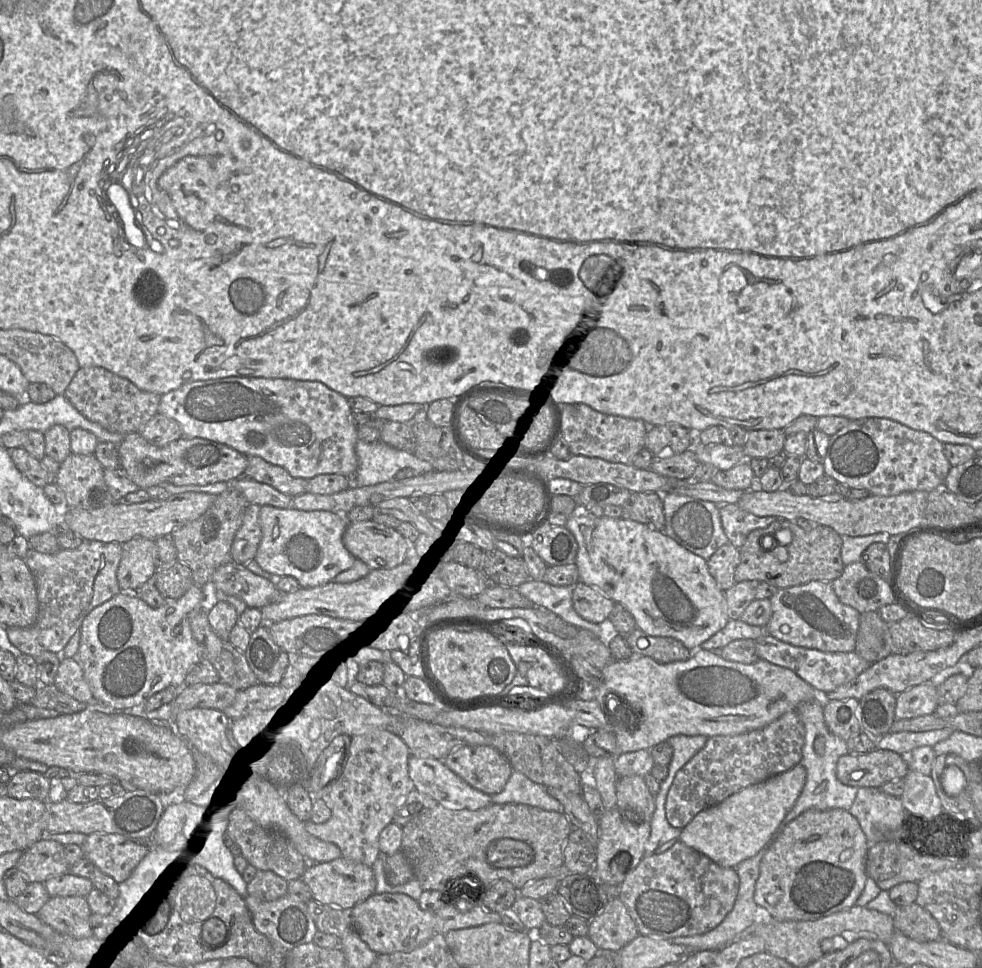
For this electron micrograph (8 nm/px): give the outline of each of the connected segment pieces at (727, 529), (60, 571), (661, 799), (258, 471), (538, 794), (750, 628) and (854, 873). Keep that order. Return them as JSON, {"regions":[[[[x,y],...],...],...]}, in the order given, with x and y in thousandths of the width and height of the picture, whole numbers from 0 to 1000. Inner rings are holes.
{"regions":[[[[751,521],[732,523],[736,548],[742,561],[751,567],[759,561],[767,548],[780,545],[792,536],[789,533],[770,533],[755,526]]],[[[86,558],[77,567],[61,567],[56,572],[45,572],[30,567],[24,576],[37,602],[39,636],[35,646],[26,649],[8,648],[9,662],[22,675],[36,679],[45,673],[63,676],[72,658],[81,651],[86,638],[99,626],[124,611],[119,599],[119,588],[124,575],[124,563],[120,560]]],[[[678,802],[672,808],[671,817],[667,822],[667,838],[662,848],[662,864],[657,872],[657,884],[665,882],[671,874],[692,864],[693,856],[684,854],[677,842],[677,827],[686,803]]],[[[264,471],[252,473],[253,479],[246,493],[273,500],[296,513],[314,508],[313,495],[298,493],[288,482],[276,479]]],[[[529,796],[521,798],[512,816],[500,821],[501,830],[529,830],[548,834],[557,838],[572,839],[571,830],[548,810]]],[[[743,639],[737,649],[716,663],[713,668],[725,673],[726,670],[735,670],[747,661],[770,661],[781,655],[782,653],[778,648],[764,646],[755,640]]],[[[854,835],[844,837],[825,836],[814,842],[805,849],[803,849],[800,853],[798,853],[787,867],[787,869],[782,873],[781,879],[778,882],[774,893],[774,902],[769,915],[768,921],[769,933],[774,938],[779,939],[787,949],[793,951],[831,950],[866,938],[872,935],[874,928],[876,927],[881,917],[881,913],[884,907],[884,903],[882,900],[882,886],[885,875],[886,872],[874,847],[864,837]],[[791,919],[795,920],[795,926],[793,929],[791,929],[791,932],[788,932],[788,930],[784,928],[784,925],[786,924],[787,920]]]]}

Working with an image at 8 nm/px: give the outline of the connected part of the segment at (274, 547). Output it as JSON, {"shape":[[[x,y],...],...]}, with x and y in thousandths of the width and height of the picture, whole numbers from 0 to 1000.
{"shape":[[[268,522],[264,533],[267,558],[260,577],[267,588],[276,593],[297,595],[308,607],[319,607],[339,600],[346,591],[357,587],[363,579],[348,559],[354,538],[347,530]]]}

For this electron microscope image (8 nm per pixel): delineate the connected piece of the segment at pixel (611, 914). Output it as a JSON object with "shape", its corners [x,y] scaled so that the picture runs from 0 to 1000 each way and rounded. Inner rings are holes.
{"shape":[[[623,927],[614,941],[599,954],[598,968],[613,983],[629,983],[651,966],[648,955],[630,927]]]}

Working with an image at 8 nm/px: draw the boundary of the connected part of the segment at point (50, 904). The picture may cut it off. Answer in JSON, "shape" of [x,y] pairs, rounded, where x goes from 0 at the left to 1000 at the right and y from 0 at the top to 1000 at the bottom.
{"shape":[[[51,926],[37,945],[63,966],[88,967],[95,962],[91,954],[93,940],[85,926]]]}

